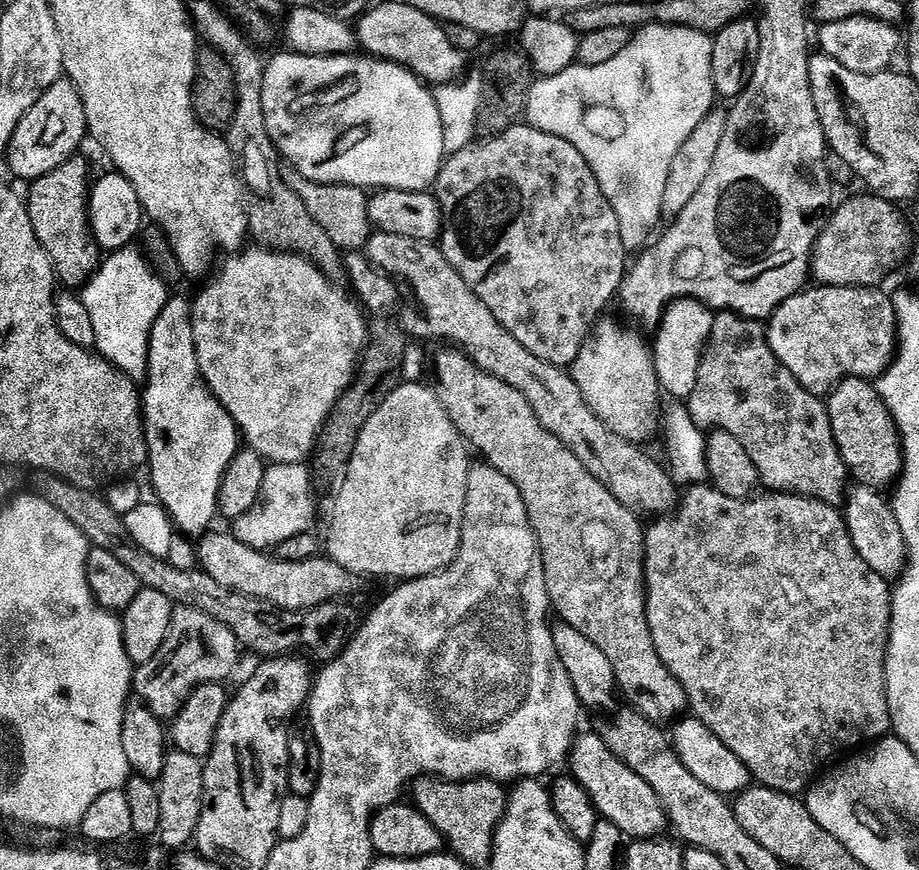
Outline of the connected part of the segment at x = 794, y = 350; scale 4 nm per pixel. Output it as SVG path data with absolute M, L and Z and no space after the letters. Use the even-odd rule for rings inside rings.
M809 287L782 302L766 327L770 346L782 366L810 394L824 398L849 377L872 382L883 376L898 351L898 333L896 311L887 291L819 287Z

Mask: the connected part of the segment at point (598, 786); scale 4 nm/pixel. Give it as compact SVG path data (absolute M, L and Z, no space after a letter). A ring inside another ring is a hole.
M580 734L575 737L570 753L571 764L571 775L584 788L597 813L603 819L605 816L618 831L625 832L628 838L637 840L650 840L663 833L660 831L663 830L664 824L666 828L666 813L658 794L654 794L654 790L650 790L650 786L642 782L638 774L634 774L631 766L613 754L599 734Z

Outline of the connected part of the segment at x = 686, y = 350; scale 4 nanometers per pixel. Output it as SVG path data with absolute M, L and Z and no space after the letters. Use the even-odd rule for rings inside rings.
M680 297L672 301L665 309L660 326L655 331L653 339L653 360L655 372L661 391L674 400L686 400L694 392L697 385L698 366L703 356L704 347L713 330L715 313L700 300Z

